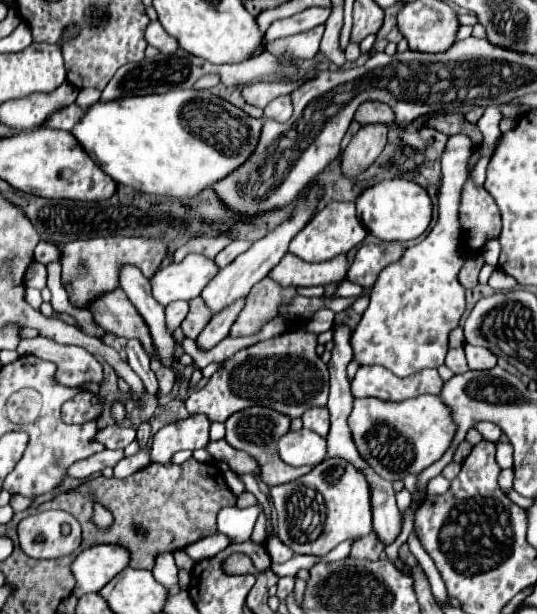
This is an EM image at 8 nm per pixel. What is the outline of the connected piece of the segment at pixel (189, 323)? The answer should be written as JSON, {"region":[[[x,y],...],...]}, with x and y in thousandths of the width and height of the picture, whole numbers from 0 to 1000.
{"region":[[[358,485],[350,495],[354,495],[354,505],[350,505],[346,518],[339,521],[335,534],[346,547],[365,550],[372,544],[376,531],[387,528],[391,511],[384,511],[384,498],[376,498],[376,485]]]}

